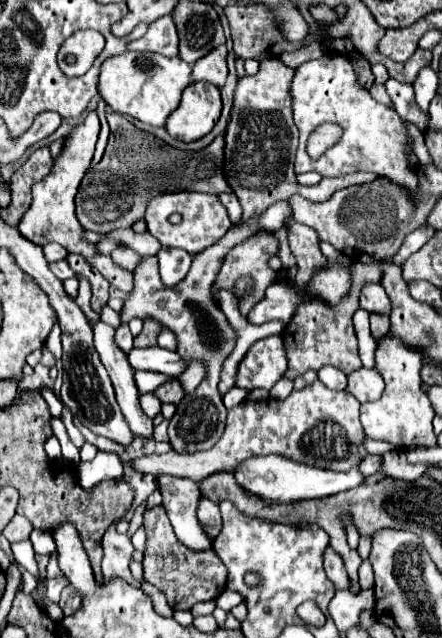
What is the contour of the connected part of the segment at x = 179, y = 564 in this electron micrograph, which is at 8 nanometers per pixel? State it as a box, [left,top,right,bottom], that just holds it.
[143,505,227,611]

